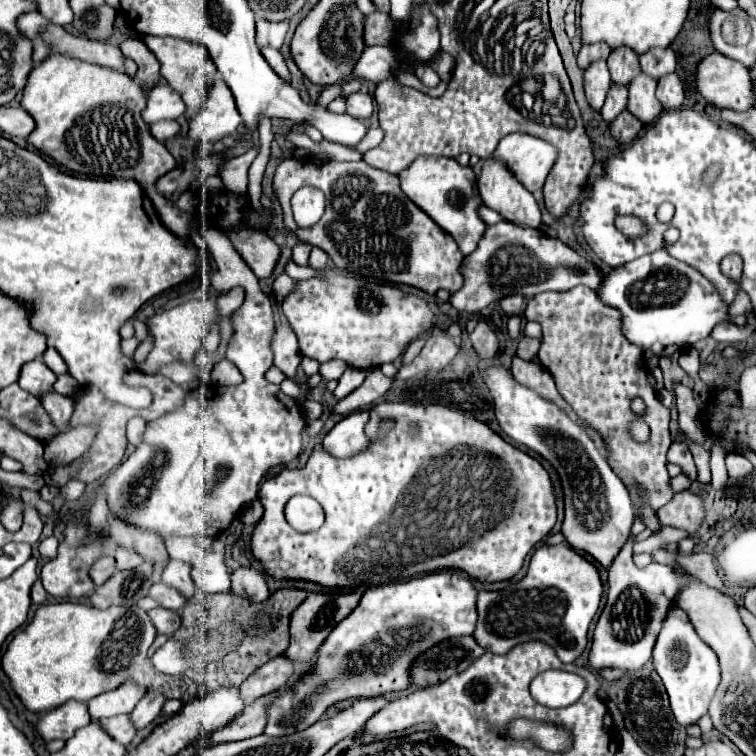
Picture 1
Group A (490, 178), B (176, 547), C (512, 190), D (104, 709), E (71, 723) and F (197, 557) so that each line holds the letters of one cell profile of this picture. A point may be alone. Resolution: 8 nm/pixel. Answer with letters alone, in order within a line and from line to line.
A C
B F
D
E

